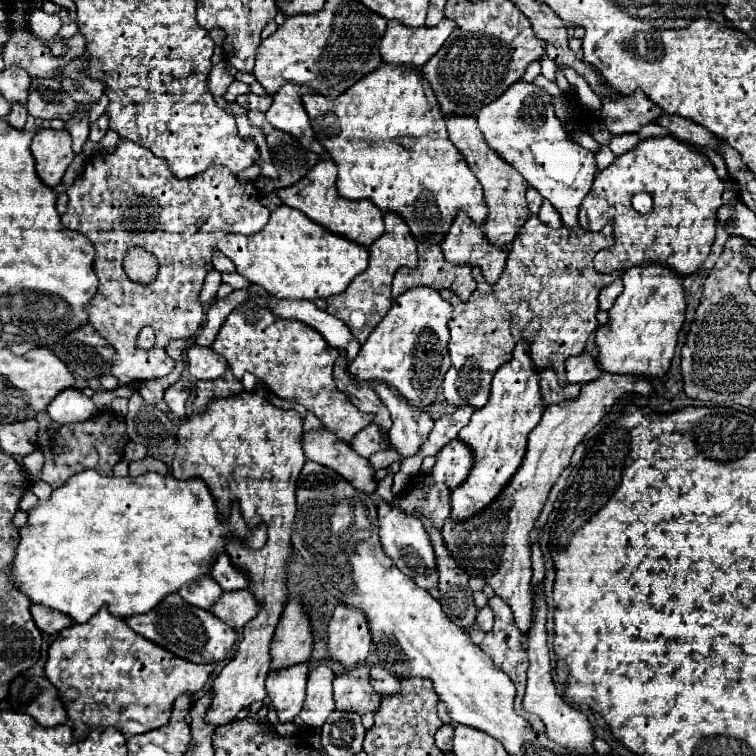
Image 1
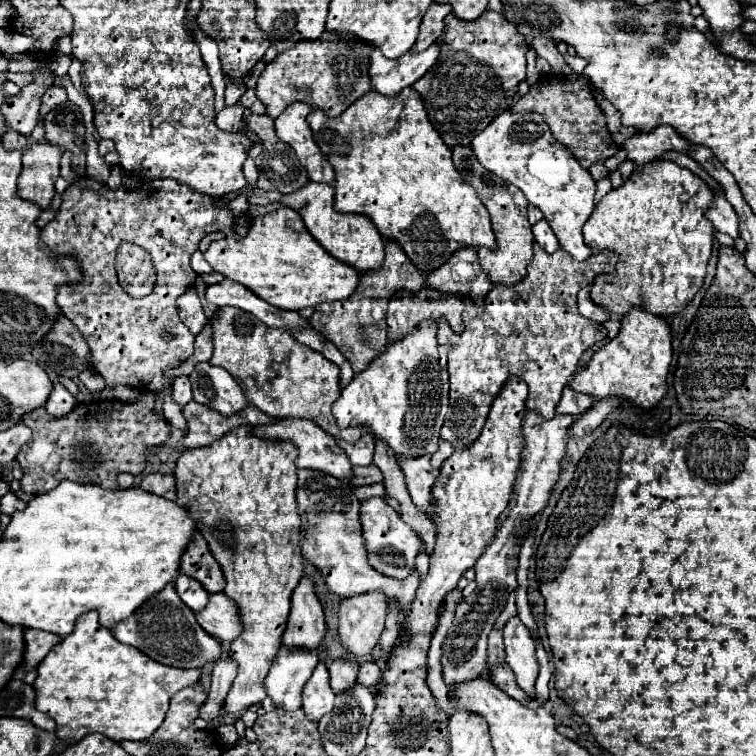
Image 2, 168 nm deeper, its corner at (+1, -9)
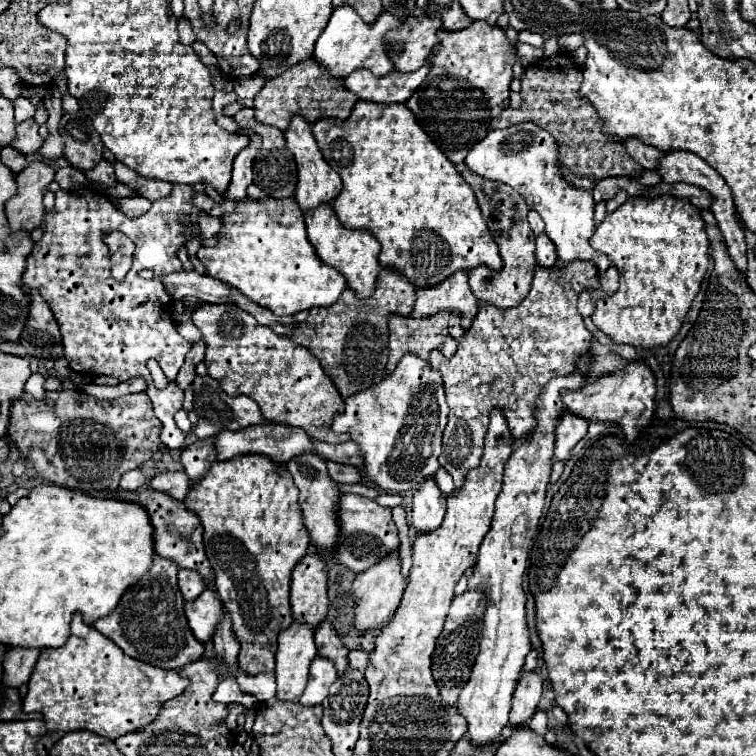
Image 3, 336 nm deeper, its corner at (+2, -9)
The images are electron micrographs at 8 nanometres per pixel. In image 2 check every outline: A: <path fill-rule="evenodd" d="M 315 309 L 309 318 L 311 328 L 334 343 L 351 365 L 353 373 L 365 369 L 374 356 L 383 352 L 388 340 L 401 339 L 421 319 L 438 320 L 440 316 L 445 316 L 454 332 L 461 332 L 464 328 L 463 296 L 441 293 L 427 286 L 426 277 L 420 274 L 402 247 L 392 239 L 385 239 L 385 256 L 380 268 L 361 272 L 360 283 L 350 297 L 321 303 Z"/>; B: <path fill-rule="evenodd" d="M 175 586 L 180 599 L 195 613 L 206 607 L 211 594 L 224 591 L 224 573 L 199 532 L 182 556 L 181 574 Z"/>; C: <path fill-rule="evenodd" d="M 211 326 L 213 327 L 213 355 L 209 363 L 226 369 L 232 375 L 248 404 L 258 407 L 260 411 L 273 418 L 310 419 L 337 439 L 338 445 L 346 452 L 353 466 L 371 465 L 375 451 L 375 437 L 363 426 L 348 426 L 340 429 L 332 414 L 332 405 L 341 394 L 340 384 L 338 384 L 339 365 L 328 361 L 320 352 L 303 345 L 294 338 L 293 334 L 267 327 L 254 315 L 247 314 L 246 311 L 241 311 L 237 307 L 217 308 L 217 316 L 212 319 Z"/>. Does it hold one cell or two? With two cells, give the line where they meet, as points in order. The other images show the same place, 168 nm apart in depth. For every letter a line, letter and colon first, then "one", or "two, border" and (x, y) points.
A: two, border (425, 282), (417, 291), (400, 289), (388, 300), (385, 311), (388, 339)
B: two, border (181, 574), (187, 574), (194, 578), (211, 593)
C: two, border (364, 429), (356, 442), (350, 443), (342, 439), (337, 440)

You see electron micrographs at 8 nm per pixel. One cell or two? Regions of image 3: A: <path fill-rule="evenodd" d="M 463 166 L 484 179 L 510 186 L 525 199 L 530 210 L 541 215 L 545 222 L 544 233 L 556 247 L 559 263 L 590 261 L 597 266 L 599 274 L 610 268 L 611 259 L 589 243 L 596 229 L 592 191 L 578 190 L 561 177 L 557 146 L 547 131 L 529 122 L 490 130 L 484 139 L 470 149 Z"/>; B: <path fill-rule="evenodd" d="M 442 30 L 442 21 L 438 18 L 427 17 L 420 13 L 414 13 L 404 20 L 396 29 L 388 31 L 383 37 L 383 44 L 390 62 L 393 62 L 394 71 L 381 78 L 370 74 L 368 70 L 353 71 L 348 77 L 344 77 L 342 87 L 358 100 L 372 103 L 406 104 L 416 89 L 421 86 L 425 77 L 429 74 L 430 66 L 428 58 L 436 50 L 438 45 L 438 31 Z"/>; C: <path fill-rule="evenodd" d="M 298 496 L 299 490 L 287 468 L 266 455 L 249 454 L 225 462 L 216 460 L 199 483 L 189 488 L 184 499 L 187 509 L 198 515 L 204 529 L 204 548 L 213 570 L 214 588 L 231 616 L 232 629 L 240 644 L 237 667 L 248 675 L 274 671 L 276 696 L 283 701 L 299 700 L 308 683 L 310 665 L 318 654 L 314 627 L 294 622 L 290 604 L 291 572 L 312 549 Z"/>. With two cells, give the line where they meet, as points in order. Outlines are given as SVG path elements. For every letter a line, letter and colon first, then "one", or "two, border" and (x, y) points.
A: one
B: two, border (426, 63), (408, 73), (401, 73), (398, 70), (394, 71)
C: two, border (294, 622), (291, 622), (278, 633), (274, 655), (274, 670)

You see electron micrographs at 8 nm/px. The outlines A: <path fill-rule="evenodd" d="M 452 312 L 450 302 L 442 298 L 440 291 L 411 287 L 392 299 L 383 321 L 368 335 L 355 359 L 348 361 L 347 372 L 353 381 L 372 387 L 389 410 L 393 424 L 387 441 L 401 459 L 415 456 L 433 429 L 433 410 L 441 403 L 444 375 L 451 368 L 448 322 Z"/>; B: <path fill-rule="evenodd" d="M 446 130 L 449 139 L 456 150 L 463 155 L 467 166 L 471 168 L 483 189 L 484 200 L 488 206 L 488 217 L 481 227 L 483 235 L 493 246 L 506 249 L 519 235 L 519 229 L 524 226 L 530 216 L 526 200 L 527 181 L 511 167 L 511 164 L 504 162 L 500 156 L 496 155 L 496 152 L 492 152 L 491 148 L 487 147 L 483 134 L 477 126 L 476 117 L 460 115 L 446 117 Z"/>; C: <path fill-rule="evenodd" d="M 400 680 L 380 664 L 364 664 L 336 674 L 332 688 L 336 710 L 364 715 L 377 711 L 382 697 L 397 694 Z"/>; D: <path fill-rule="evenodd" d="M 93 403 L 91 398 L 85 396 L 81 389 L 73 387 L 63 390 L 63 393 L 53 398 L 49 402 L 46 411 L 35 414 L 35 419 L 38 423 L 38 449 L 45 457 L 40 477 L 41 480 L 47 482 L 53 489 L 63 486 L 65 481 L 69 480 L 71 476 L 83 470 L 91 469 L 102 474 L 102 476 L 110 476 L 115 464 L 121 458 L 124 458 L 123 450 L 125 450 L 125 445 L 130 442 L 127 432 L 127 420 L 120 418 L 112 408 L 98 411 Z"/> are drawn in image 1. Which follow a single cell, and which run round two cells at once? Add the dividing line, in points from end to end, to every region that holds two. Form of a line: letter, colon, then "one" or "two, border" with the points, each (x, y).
A: two, border (372, 387), (378, 382), (383, 382), (399, 393), (411, 407), (432, 411)
B: one
C: two, border (370, 665), (369, 684), (381, 697)
D: two, border (46, 411), (51, 419), (59, 424), (83, 421), (98, 411)

